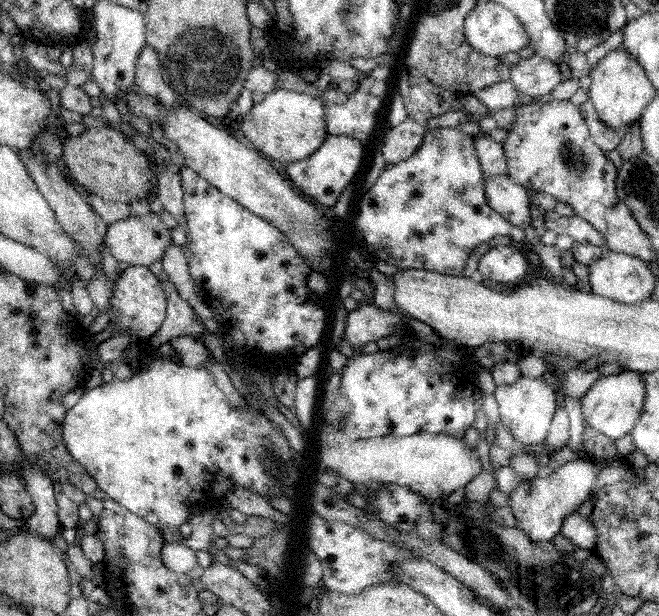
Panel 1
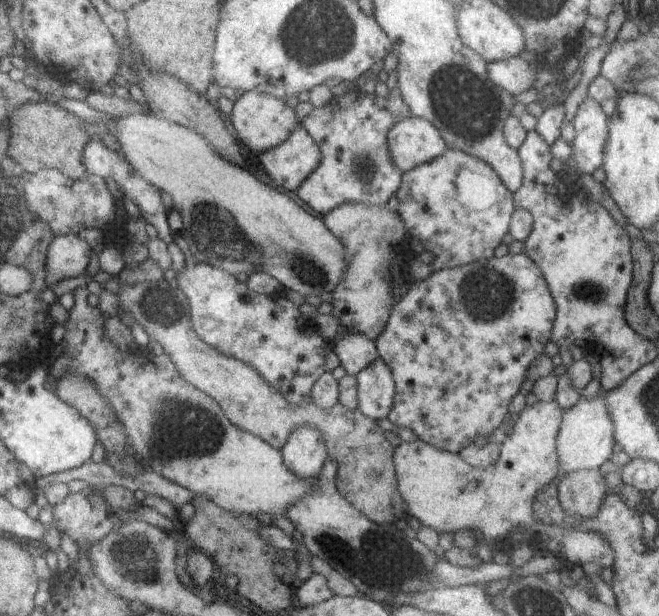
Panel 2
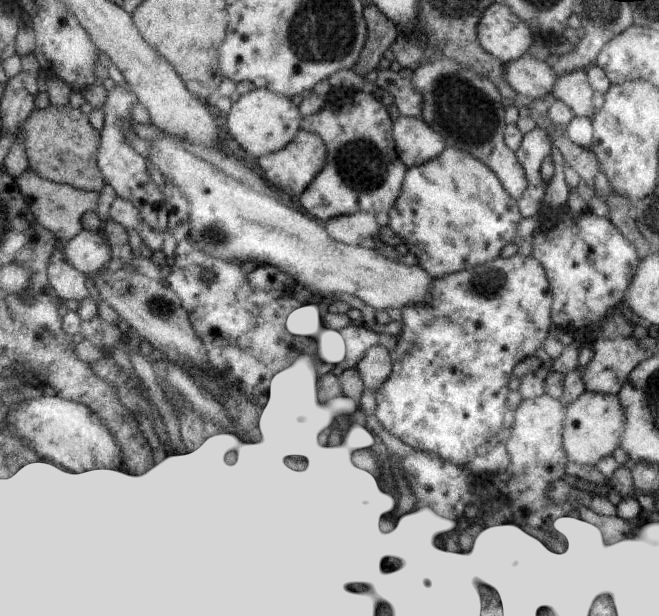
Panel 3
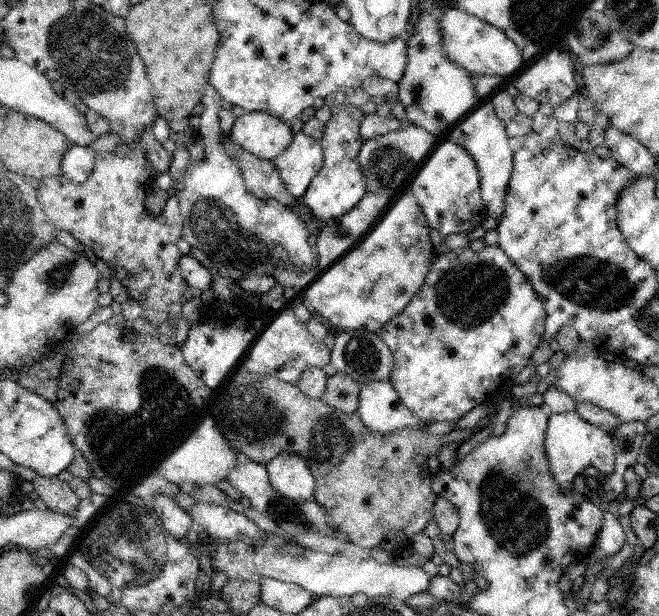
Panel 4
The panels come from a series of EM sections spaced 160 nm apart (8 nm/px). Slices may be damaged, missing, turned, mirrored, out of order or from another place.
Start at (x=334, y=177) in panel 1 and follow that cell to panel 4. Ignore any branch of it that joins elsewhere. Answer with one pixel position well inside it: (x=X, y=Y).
(x=298, y=165)

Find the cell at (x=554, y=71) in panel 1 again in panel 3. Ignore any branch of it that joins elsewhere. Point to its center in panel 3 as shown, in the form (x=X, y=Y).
(x=528, y=77)

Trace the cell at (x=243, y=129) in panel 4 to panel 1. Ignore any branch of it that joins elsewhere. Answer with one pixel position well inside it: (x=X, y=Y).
(x=289, y=125)

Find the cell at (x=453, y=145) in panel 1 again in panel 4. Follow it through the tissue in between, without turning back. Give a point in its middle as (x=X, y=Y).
(x=444, y=176)

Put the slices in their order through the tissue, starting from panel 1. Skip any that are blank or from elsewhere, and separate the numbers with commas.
1, 3, 2, 4

